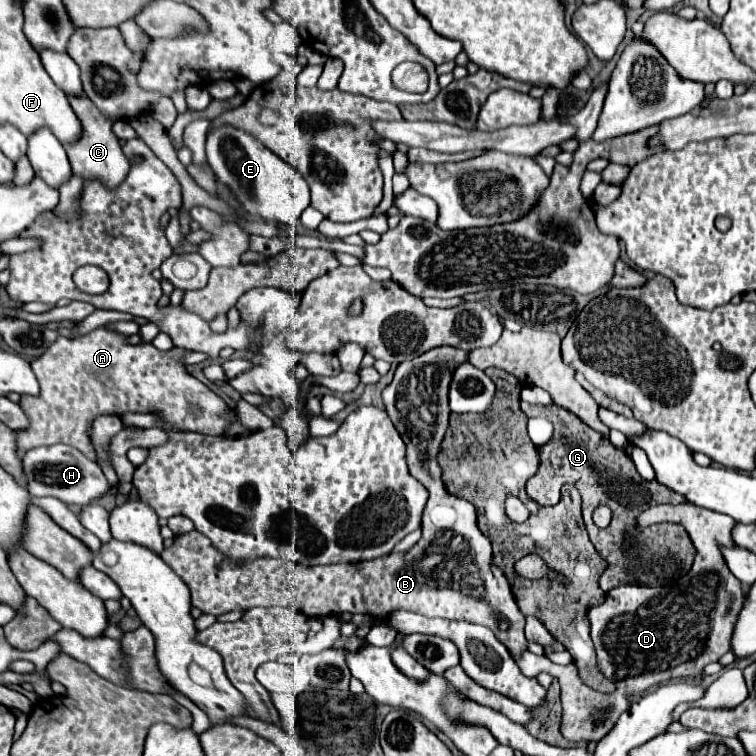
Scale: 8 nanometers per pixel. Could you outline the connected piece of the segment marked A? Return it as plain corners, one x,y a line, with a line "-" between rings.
98,327
82,337
66,339
58,337
54,345
34,359
30,363
38,383
40,393
36,397
22,395
20,407
28,417
28,429
14,431
16,435
16,449
18,451
30,451
34,447
42,445
54,445
54,443
66,443
78,451
82,451
90,461
94,461
94,447
88,437
88,427
98,415
124,415
124,413
148,413
148,411
162,411
162,415
174,429
182,431
194,431
205,435
221,436
230,419
228,405
212,393
204,383
200,383
196,377
192,377
186,371
186,365
182,363
182,357
190,351
172,347
170,351
160,351
152,343
140,343
130,345
128,335
122,335
118,331
112,331
108,327

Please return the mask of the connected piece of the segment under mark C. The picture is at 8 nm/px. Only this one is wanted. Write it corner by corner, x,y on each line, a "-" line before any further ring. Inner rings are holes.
68,97
68,99
70,99
70,105
72,105
74,113
82,121
82,129
84,129
84,135
78,143
66,145
68,159
70,159
74,175
82,177
84,181
90,181
90,179
100,181
106,189
120,187
122,181
126,179
128,171
130,171
130,161
124,155
118,137
112,133
112,123
114,121
110,121
110,117
102,117
102,113
98,113
96,105
90,99
86,99
86,101
78,101
78,97

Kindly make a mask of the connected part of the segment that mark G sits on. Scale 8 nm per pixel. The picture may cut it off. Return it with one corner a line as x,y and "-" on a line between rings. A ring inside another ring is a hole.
522,403
522,411
526,415
546,415
554,425
552,441
540,447
540,469
526,485
528,495
536,503
552,505
552,491
560,491
560,487
566,483
576,485
576,489
582,495
582,517
590,541
594,543
598,553
608,561
608,569
600,577
600,587
604,591
634,583
646,587
664,587
672,585
690,571
696,555
690,537
634,537
638,531
636,519
642,513
642,507
634,505
634,499
648,499
648,505
654,507
658,503
678,505
684,503
684,497
660,485
656,479
642,479
628,453
616,449
610,443
610,439
602,437
582,419
574,417
574,413
558,405
540,407
530,403
-
600,505
612,509
612,521
608,529
600,529
592,521
592,513

